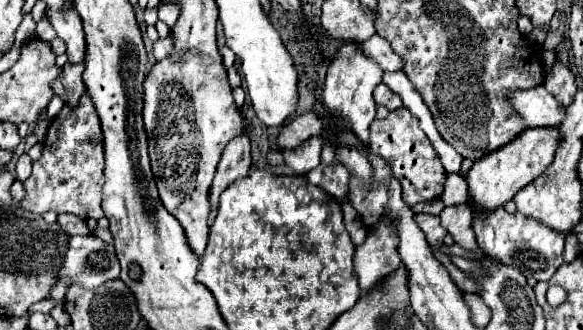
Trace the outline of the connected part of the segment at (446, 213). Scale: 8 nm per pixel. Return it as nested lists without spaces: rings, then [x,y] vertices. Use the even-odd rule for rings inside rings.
[[[468,204],[446,206],[440,214],[442,226],[448,234],[452,234],[454,242],[466,250],[472,250],[474,259],[482,260],[485,254],[476,244],[476,236],[472,234],[472,210]]]

